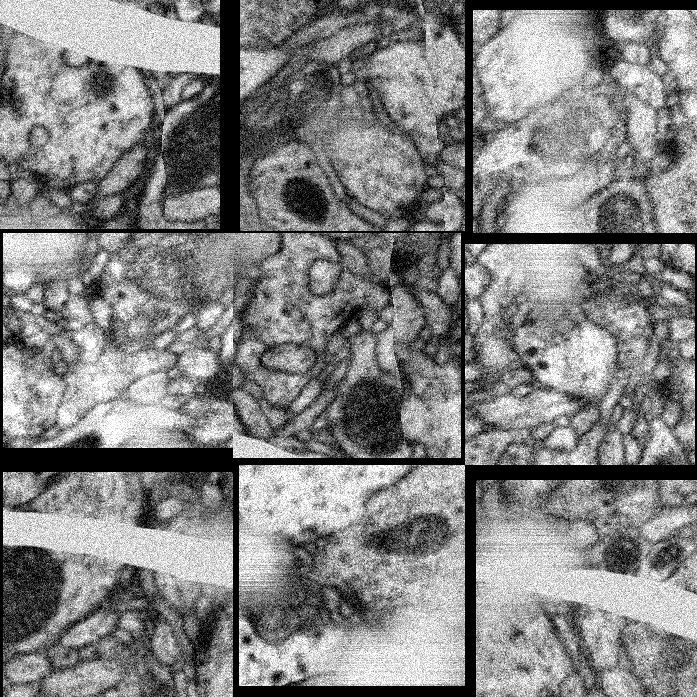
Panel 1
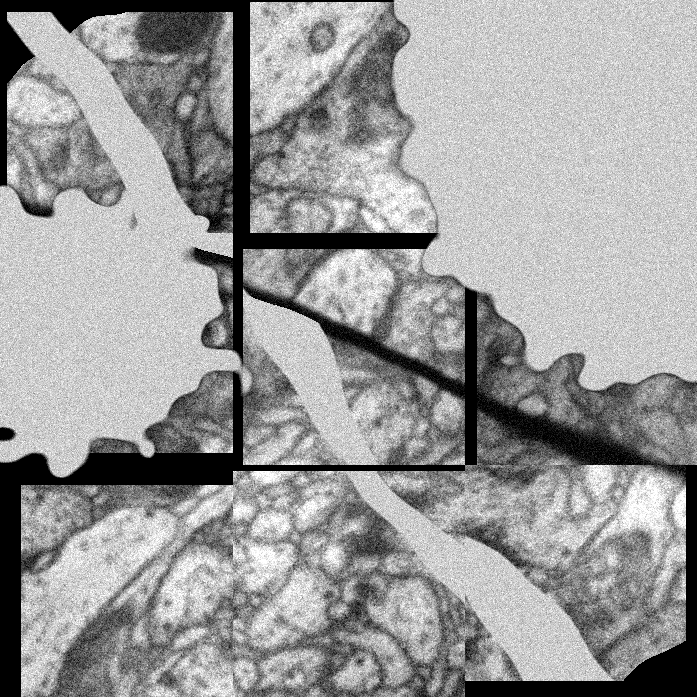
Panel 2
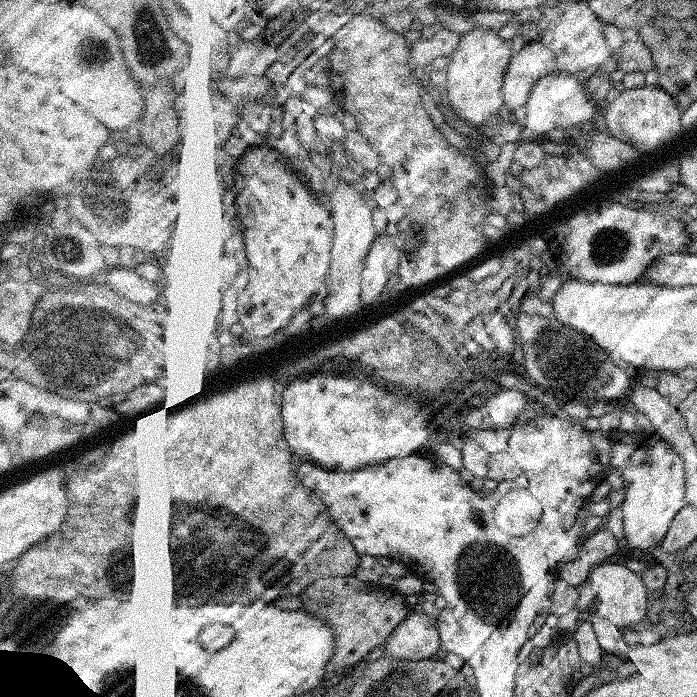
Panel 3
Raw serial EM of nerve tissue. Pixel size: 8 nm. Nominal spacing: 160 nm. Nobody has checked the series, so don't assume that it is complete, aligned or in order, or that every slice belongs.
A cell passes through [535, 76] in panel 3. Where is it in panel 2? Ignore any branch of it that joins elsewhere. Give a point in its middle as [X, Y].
[396, 671]

